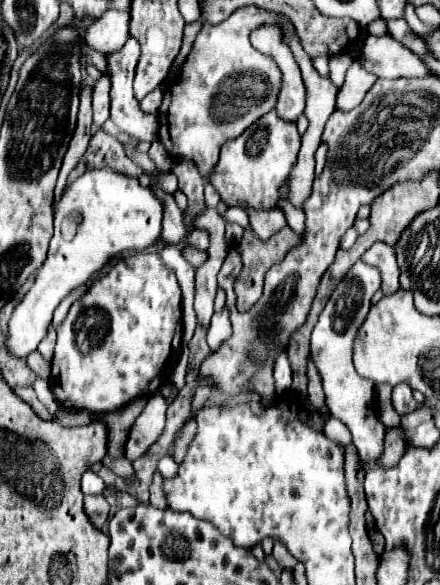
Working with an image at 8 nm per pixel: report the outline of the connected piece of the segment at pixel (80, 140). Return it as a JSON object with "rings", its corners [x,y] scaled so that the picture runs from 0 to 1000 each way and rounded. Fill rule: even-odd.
{"rings":[[[193,140],[189,154],[184,154],[184,181],[180,181],[175,219],[170,219],[166,236],[157,243],[157,256],[152,256],[152,263],[143,270],[143,284],[139,284],[130,321],[125,321],[125,342],[134,338],[134,328],[143,328],[157,294],[170,287],[170,280],[184,274],[184,267],[198,256],[202,236],[207,236],[207,222],[211,222],[211,209],[207,209],[207,161],[211,161],[211,140]]]}

